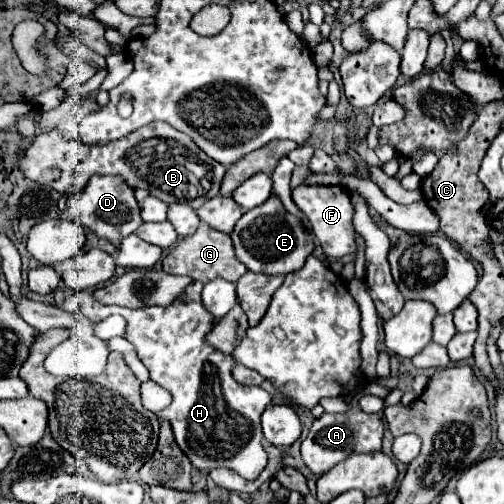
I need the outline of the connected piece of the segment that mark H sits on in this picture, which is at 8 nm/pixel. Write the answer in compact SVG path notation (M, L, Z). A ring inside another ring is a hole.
M194 281L184 291L184 301L174 301L168 307L140 307L140 309L128 309L128 307L106 307L98 303L90 291L76 291L60 305L68 313L78 313L90 321L102 321L106 315L118 313L126 319L126 339L136 347L140 361L148 367L150 379L162 385L172 393L172 403L164 411L158 413L160 419L168 419L176 437L176 443L180 449L188 455L192 465L196 469L216 469L216 467L230 467L236 473L240 473L244 479L254 481L256 475L260 475L266 467L266 451L262 447L262 427L260 427L260 415L270 403L270 395L262 387L244 387L236 383L232 377L232 369L236 365L232 355L224 355L218 349L212 349L212 345L206 343L206 333L214 327L214 317L208 313L200 299L202 283Z

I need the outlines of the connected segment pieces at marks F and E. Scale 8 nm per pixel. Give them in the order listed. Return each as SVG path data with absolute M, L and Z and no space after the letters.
M300 185L292 191L292 199L298 205L298 209L308 217L310 227L314 231L314 235L318 237L326 257L330 259L342 259L346 255L356 253L358 245L356 245L356 231L352 225L352 217L354 217L354 205L348 197L348 189L344 189L342 185L334 185L334 187L324 187L324 185Z
M272 193L264 205L246 211L240 221L236 223L236 229L232 231L232 243L238 261L242 261L248 271L252 273L264 273L264 275L288 275L296 273L304 267L306 257L314 251L314 241L308 229L302 225L300 219L290 215L282 201Z

